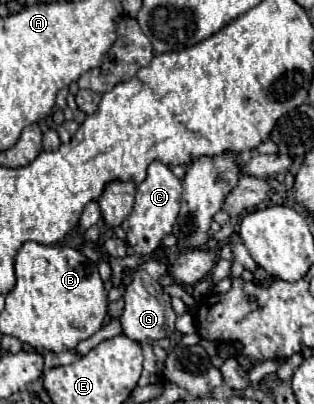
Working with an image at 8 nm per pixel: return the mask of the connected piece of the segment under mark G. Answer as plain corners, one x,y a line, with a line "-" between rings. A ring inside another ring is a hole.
146,260
142,266
138,266
130,278
130,282
126,284
126,294
124,294
124,310
120,316
120,324
122,324
122,332
124,336
128,336
134,342
144,342
144,340
160,340
166,338
174,332
174,322
176,322
176,314
168,302
168,294
162,290
160,284
160,276
164,276
168,272
168,266
156,260
-
138,270
146,270
154,282
156,282
156,292
158,296
152,296
146,292
146,288
142,286
142,280
138,276

